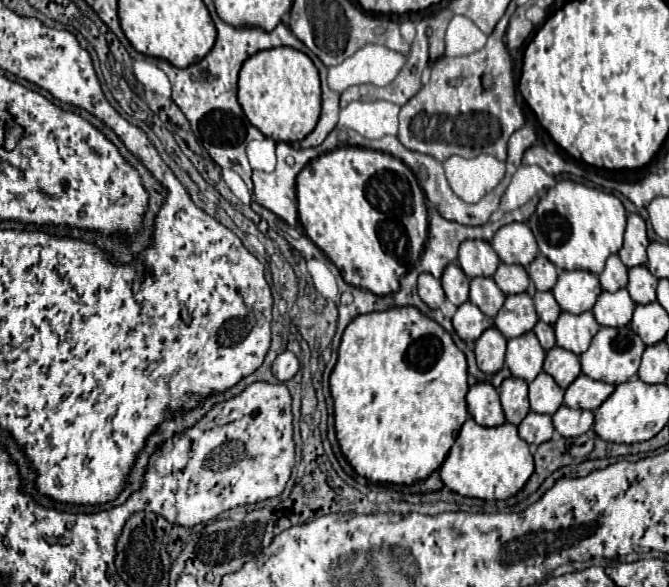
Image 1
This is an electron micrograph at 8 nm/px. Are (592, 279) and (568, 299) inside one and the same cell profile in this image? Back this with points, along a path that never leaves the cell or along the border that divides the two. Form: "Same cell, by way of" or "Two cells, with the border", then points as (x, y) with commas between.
Same cell, by way of (581, 290)

